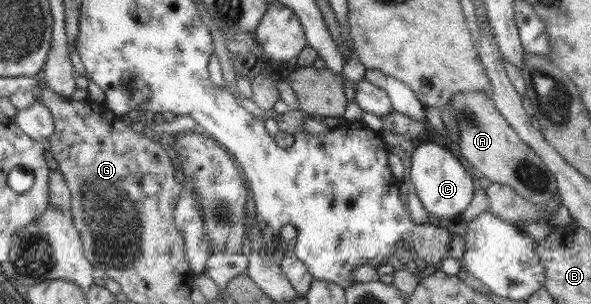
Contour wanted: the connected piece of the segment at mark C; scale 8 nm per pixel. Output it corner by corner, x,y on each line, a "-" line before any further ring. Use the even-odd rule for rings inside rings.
424,143
418,145
409,158
410,181
414,184
427,213
439,219
451,219
469,208
475,193
473,177
451,151
435,143

